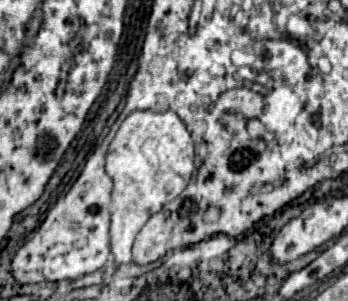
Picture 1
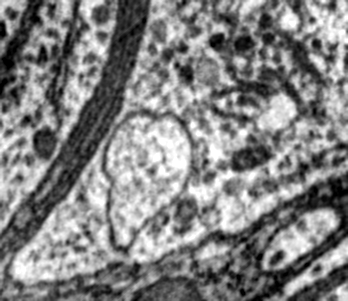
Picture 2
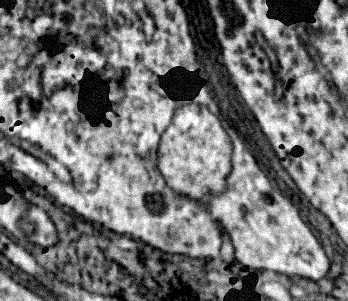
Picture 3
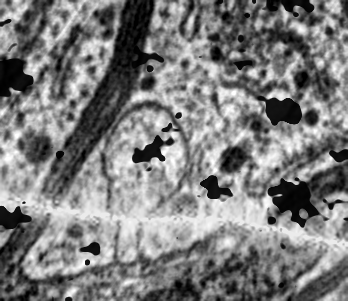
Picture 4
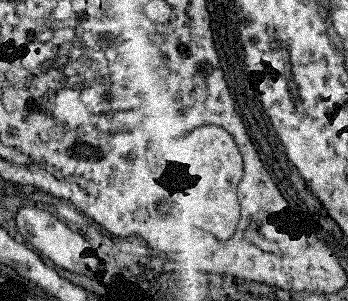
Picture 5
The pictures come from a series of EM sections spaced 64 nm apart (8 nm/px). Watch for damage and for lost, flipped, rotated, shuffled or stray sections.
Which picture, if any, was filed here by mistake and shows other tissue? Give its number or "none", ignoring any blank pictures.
none

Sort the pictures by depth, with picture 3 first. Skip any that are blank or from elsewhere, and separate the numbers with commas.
3, 4, 1, 2, 5

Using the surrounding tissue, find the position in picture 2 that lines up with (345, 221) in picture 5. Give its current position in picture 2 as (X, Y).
(3, 215)

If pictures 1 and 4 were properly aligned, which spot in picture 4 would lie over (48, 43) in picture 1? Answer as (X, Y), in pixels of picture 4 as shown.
(42, 43)

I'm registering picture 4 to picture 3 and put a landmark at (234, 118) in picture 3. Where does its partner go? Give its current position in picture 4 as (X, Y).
(107, 118)

